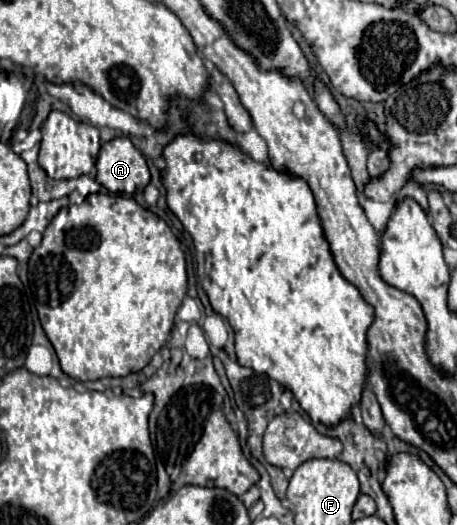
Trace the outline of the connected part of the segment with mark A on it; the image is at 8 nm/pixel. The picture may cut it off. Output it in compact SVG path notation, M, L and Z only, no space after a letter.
M127 136L105 142L97 156L95 180L113 194L141 192L151 176L141 152L131 144Z

